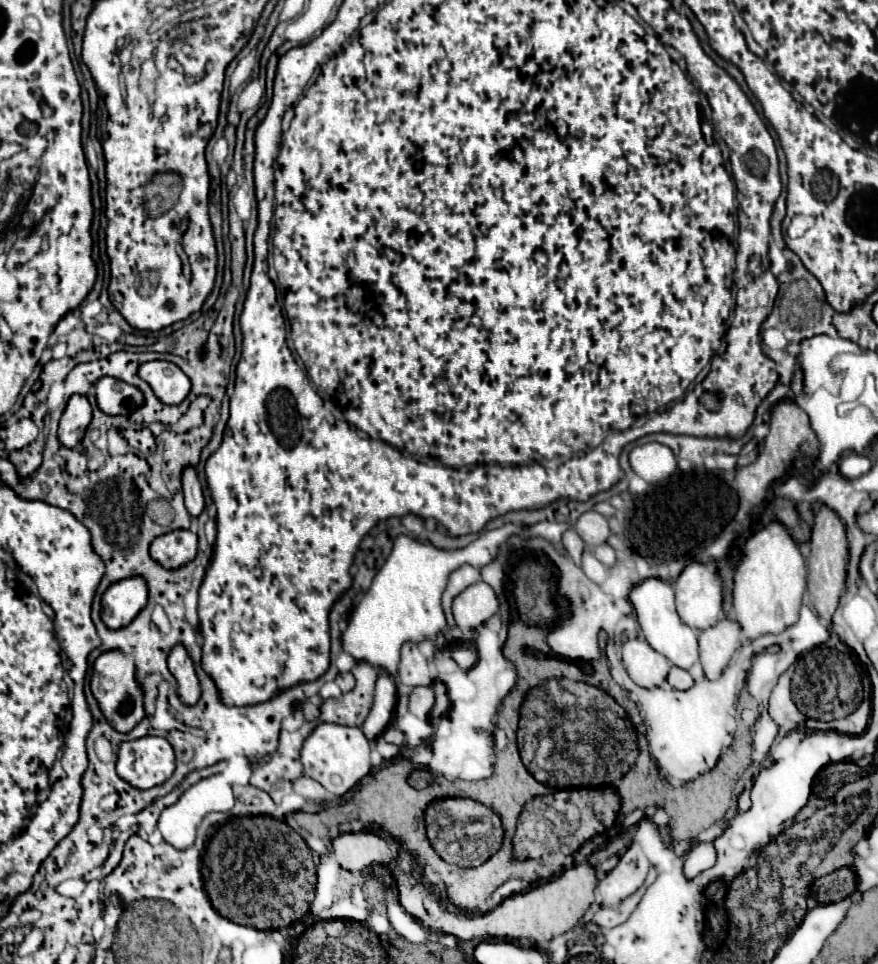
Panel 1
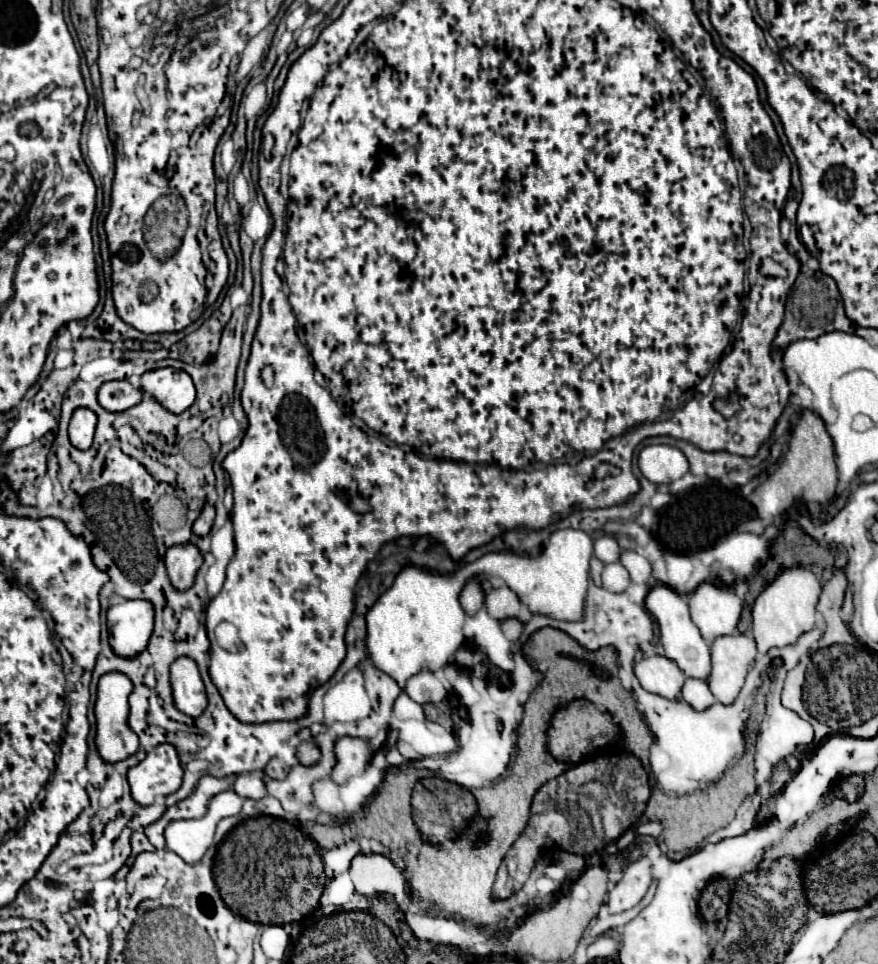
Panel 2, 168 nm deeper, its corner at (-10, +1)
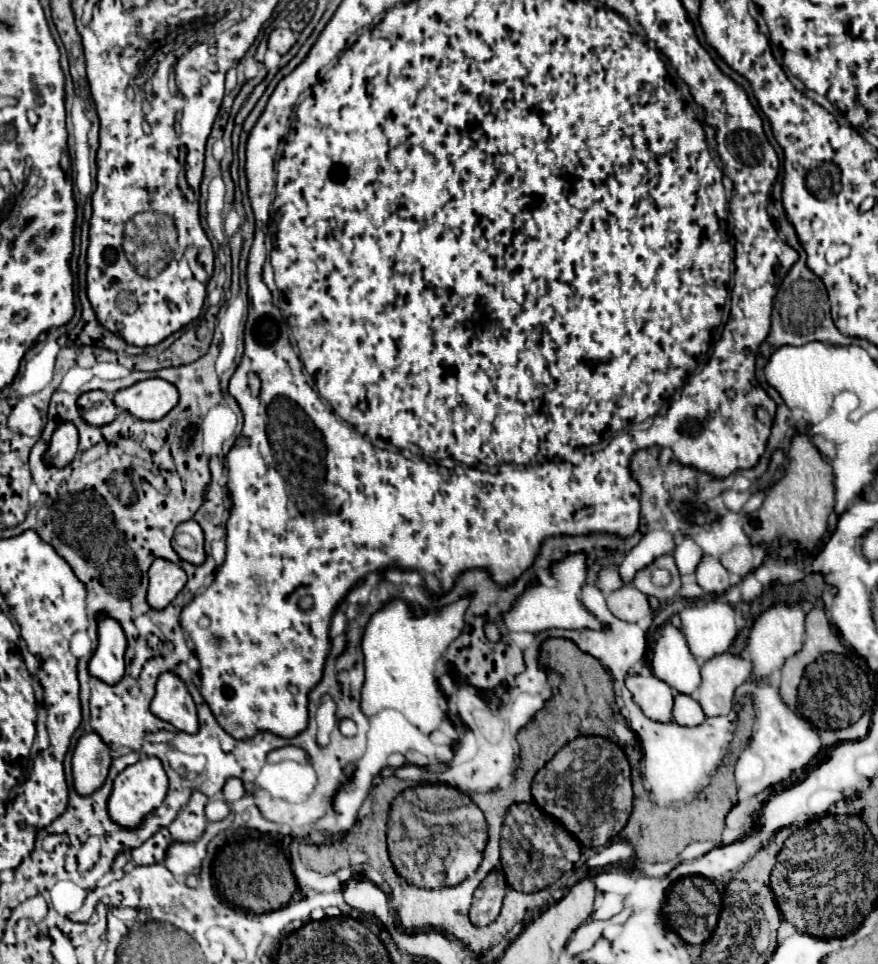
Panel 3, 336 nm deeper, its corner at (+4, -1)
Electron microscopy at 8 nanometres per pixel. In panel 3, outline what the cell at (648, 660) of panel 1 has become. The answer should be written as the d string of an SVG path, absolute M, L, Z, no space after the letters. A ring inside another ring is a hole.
M636 675L636 677L626 679L626 687L646 717L658 723L672 721L674 689L670 685L666 685L654 675L648 675L648 677Z

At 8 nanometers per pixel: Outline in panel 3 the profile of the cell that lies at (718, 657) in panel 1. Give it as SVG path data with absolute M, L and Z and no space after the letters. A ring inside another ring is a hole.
M724 653L724 657L712 657L700 667L702 685L698 689L698 703L706 717L728 715L732 711L734 691L750 681L752 663L746 657L734 657Z

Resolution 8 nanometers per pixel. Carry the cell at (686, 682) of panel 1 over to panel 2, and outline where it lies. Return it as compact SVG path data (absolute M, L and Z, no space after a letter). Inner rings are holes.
M686 679L684 687L682 687L682 699L698 711L702 711L702 709L710 707L712 703L716 703L712 691L708 689L706 681L702 681L702 679Z

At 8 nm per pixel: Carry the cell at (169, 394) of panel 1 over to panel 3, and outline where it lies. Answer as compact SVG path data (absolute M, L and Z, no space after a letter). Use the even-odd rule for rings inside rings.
M146 379L114 395L114 405L142 421L158 421L178 403L178 389L164 379Z

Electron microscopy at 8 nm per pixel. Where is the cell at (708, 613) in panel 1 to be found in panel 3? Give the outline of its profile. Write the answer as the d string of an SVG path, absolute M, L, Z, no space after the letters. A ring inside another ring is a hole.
M708 601L708 603L698 603L698 605L686 605L680 611L680 621L682 621L682 633L688 641L690 653L698 661L708 661L716 655L722 655L730 649L738 635L738 625L736 625L736 613L734 609L724 603L724 601Z

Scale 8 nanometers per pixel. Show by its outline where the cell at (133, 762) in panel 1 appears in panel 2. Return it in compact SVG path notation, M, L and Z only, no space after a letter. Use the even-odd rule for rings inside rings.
M170 743L156 745L146 757L128 771L132 797L140 805L150 805L154 797L174 793L182 783L182 765Z

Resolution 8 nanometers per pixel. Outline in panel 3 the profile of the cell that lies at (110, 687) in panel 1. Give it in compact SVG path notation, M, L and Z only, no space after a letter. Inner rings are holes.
M96 733L82 735L72 757L74 789L78 795L92 795L98 791L110 769L110 749L96 737Z

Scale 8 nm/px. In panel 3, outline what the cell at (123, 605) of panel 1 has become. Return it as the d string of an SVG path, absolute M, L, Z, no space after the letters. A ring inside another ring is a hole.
M110 617L100 621L98 635L100 643L92 659L88 661L88 673L108 685L116 685L124 675L126 635Z

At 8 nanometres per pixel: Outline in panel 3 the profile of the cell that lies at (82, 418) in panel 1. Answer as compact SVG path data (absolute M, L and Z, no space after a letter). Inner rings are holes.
M64 423L60 425L48 445L46 451L46 463L52 467L66 467L72 463L74 455L78 449L78 431L72 423Z

